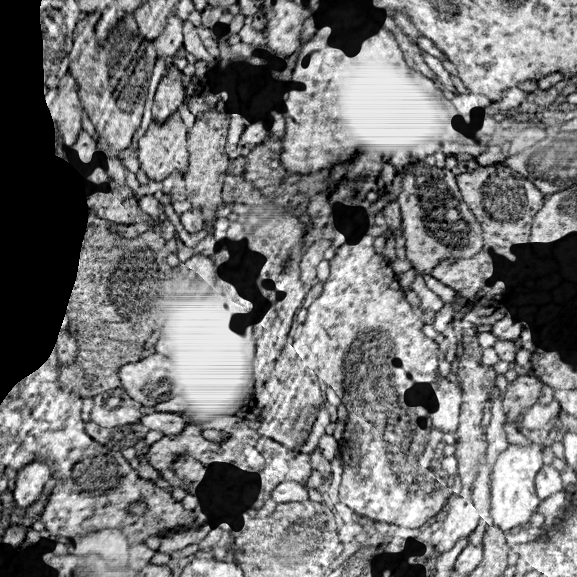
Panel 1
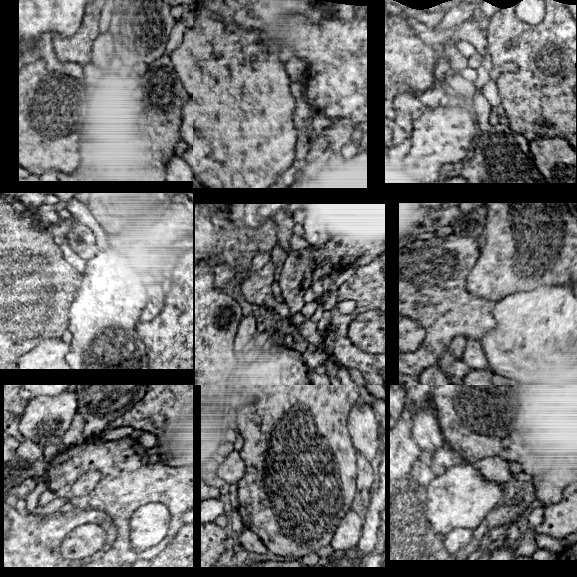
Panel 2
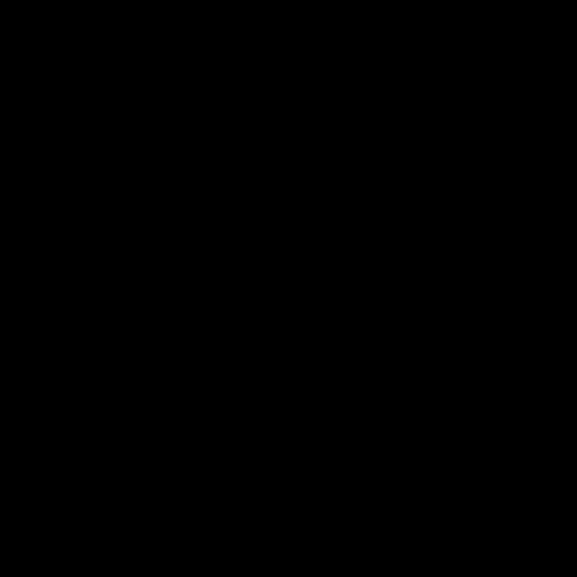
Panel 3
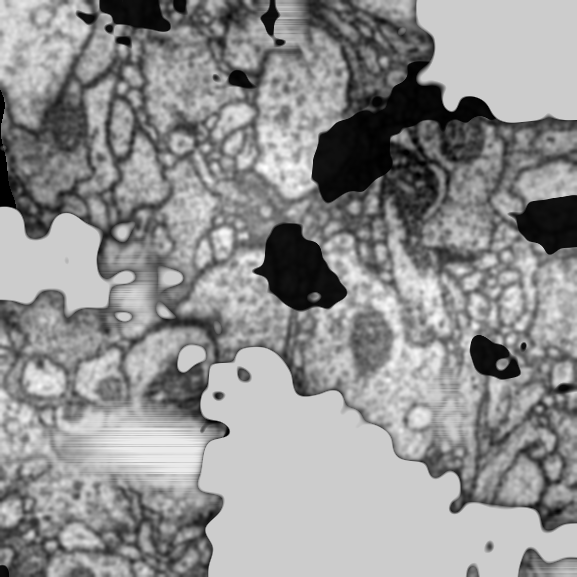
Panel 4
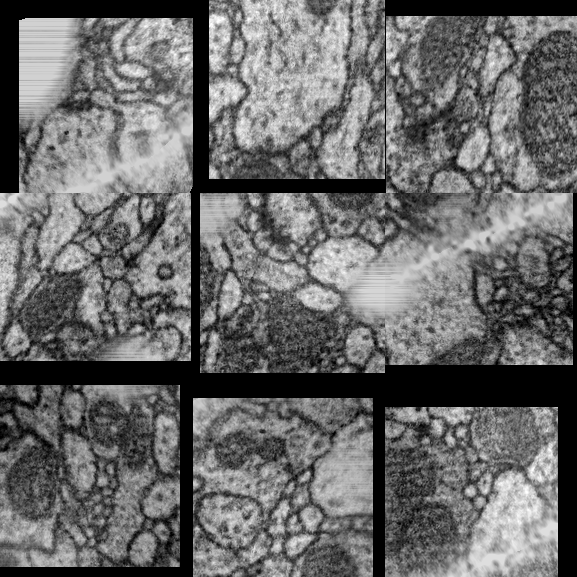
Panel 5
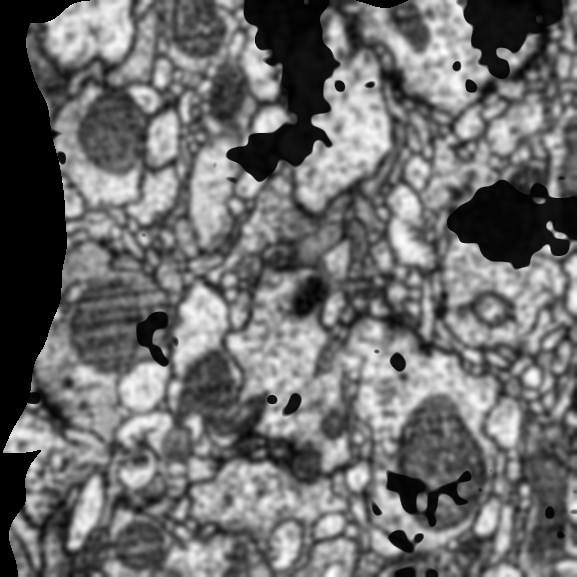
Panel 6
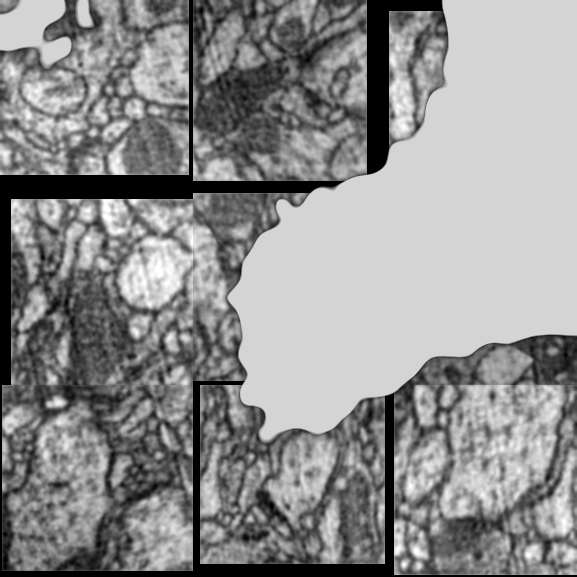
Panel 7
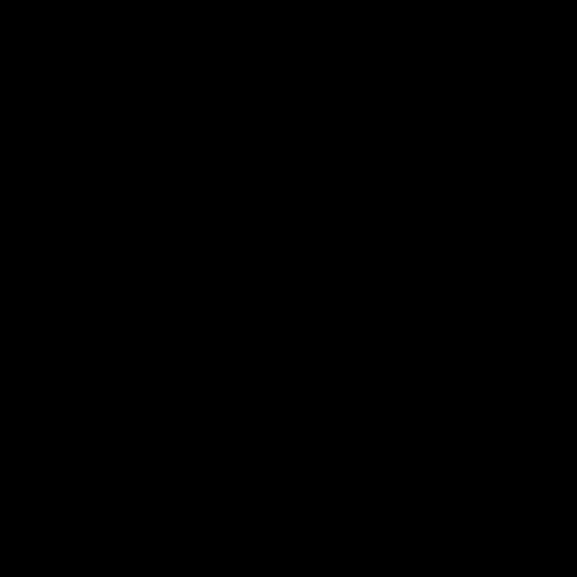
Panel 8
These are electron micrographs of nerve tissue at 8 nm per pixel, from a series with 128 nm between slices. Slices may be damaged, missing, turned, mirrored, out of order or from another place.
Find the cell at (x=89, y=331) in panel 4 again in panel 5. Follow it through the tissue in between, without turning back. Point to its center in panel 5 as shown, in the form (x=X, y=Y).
(x=400, y=511)

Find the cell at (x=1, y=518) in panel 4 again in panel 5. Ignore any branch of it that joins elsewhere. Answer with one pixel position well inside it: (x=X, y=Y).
(x=65, y=222)

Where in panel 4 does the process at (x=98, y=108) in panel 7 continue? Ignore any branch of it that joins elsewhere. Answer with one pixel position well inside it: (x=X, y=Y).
(x=477, y=306)

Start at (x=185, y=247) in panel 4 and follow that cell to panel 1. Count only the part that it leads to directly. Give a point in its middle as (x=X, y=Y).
(x=208, y=164)

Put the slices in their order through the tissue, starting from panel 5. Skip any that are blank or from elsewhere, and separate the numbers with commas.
5, 7, 2, 6, 1, 4

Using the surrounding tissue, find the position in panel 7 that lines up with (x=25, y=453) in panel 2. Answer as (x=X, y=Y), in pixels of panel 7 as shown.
(x=273, y=61)

